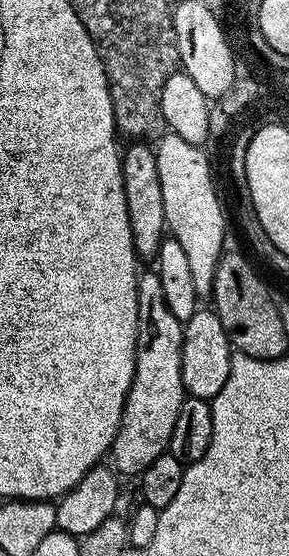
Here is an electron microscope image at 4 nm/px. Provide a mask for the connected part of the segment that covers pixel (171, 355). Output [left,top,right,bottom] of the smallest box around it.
[109,272,185,475]

